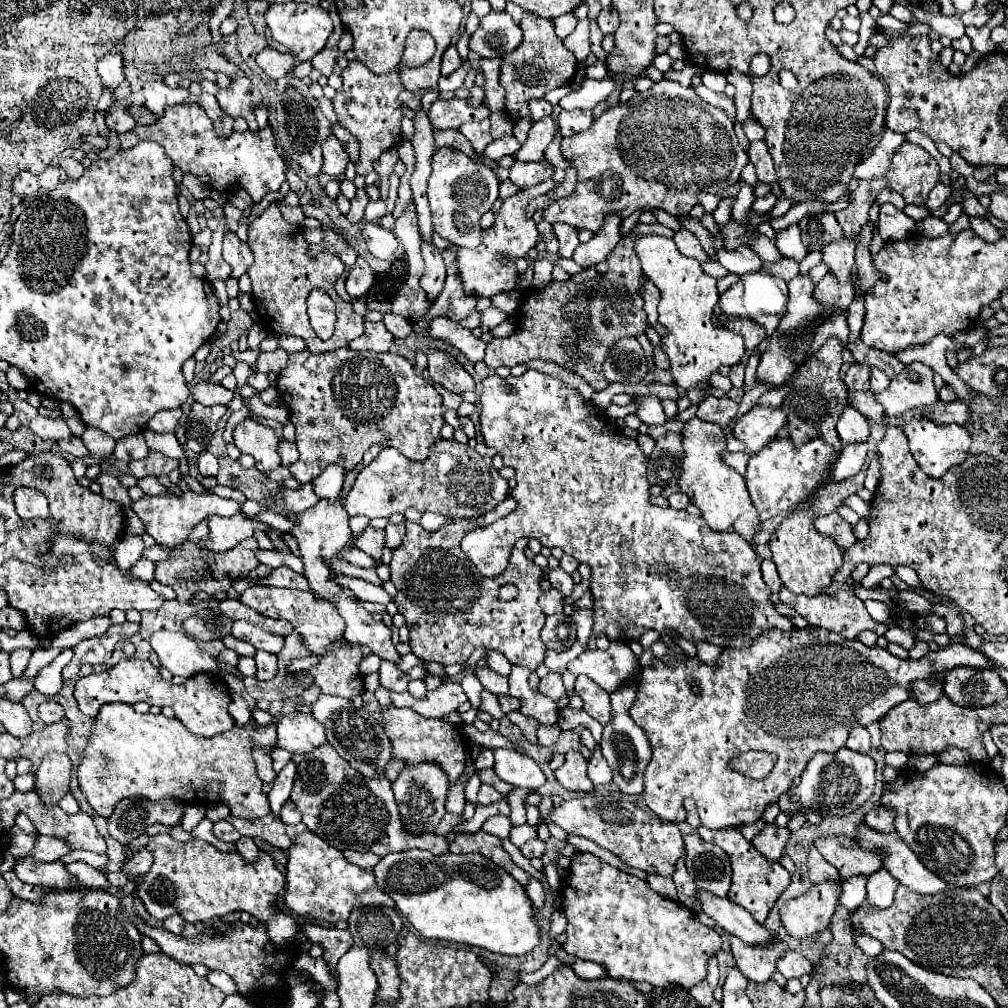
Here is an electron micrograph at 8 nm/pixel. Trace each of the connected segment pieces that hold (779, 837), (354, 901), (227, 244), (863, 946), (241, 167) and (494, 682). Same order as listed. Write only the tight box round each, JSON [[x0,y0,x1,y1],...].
[[751,823,789,861],[285,831,393,923],[223,233,253,279],[857,933,883,957],[119,103,287,203],[475,665,509,695]]

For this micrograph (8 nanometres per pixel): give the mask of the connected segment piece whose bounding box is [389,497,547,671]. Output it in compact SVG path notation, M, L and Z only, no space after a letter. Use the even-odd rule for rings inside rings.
M507 497L477 519L453 519L433 533L425 531L419 523L407 523L407 537L403 545L393 551L389 569L391 581L397 587L395 605L405 617L411 637L409 645L417 657L451 665L465 663L475 647L485 645L503 653L513 665L525 665L531 671L543 663L547 647L539 633L545 625L545 615L537 603L543 571L523 555L529 539L521 539L513 545L507 569L495 577L483 577L459 547L465 533L509 515L515 507L517 503ZM505 583L513 583L519 591L511 601L499 599L499 587Z

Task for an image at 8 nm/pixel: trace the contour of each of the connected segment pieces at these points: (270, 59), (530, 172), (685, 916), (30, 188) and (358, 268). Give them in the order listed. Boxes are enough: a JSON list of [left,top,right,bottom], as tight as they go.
[[257,47,295,79],[509,159,555,189],[559,853,721,989],[11,171,39,199],[345,259,375,297]]

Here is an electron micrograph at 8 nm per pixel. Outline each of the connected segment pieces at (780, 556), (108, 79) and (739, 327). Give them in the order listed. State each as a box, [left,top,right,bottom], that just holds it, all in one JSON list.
[[769,509,843,597],[97,53,123,91],[727,319,765,351]]

